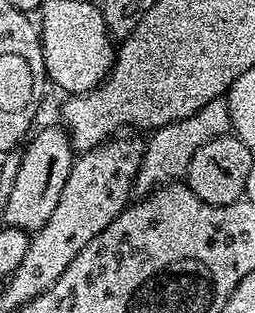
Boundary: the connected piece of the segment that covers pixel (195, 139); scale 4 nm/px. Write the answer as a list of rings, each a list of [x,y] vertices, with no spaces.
[[[221,96],[205,104],[198,112],[194,112],[188,119],[174,121],[166,124],[164,128],[155,130],[150,141],[146,141],[142,159],[141,170],[137,173],[135,192],[140,195],[149,193],[159,185],[171,184],[181,180],[190,166],[192,156],[196,151],[214,138],[225,136],[230,128],[230,112],[226,99]]]

